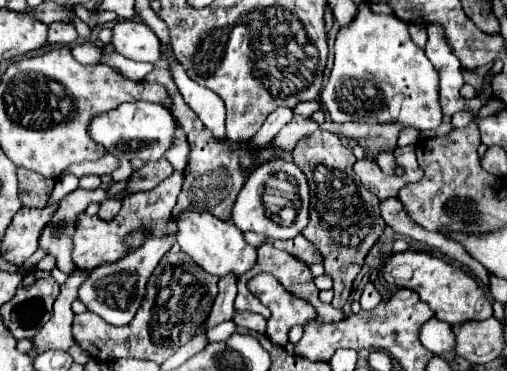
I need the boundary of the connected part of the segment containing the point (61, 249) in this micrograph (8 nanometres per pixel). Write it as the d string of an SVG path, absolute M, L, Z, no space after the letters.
M75 189L73 193L65 195L59 201L59 207L53 213L49 225L45 225L45 229L41 231L39 247L55 257L57 267L63 273L69 275L75 271L71 251L73 251L73 229L77 223L77 213L85 211L89 203L103 203L109 197L111 195L105 189L95 191Z

